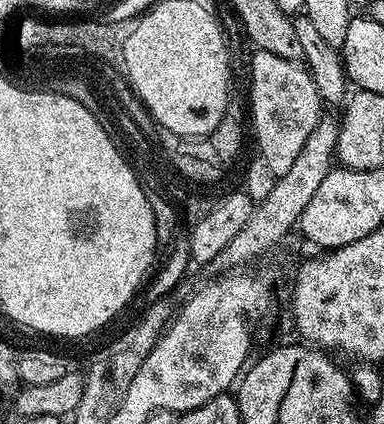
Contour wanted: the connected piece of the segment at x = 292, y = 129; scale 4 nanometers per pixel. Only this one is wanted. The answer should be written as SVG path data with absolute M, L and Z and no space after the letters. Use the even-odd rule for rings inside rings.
M264 51L253 52L250 63L250 101L252 103L252 123L258 143L257 152L259 156L266 159L266 163L275 175L283 173L294 164L295 158L306 144L306 139L318 125L322 112L322 100L311 73L303 62L286 61L286 57L274 57L273 54L264 57Z

